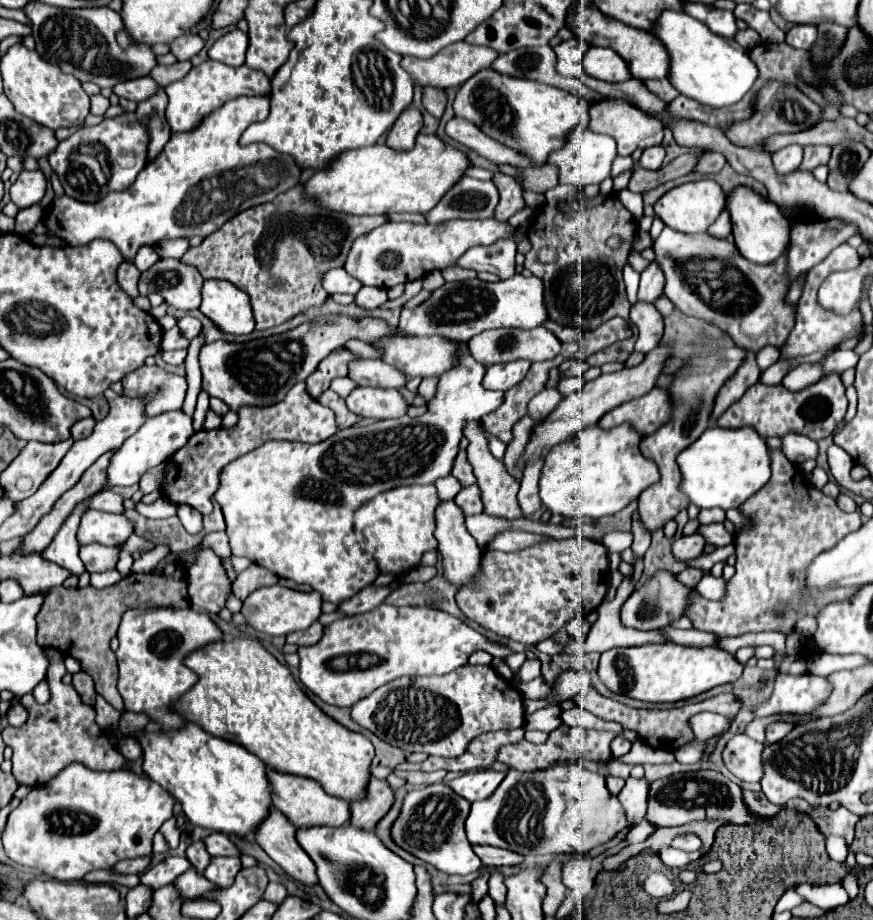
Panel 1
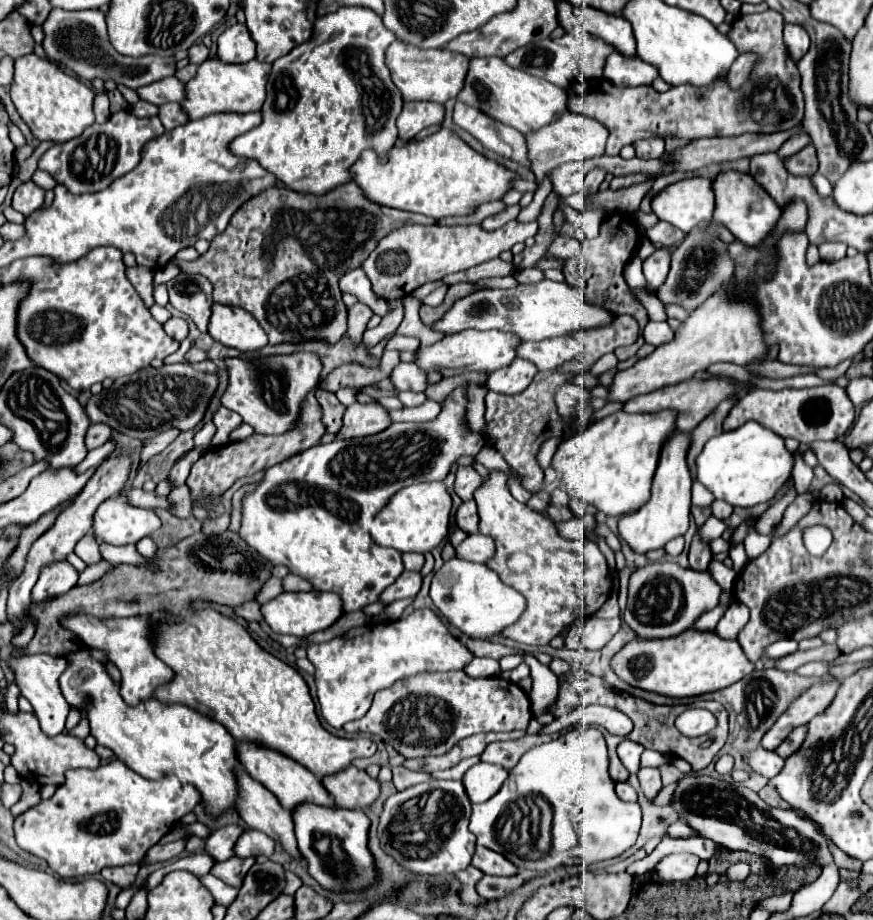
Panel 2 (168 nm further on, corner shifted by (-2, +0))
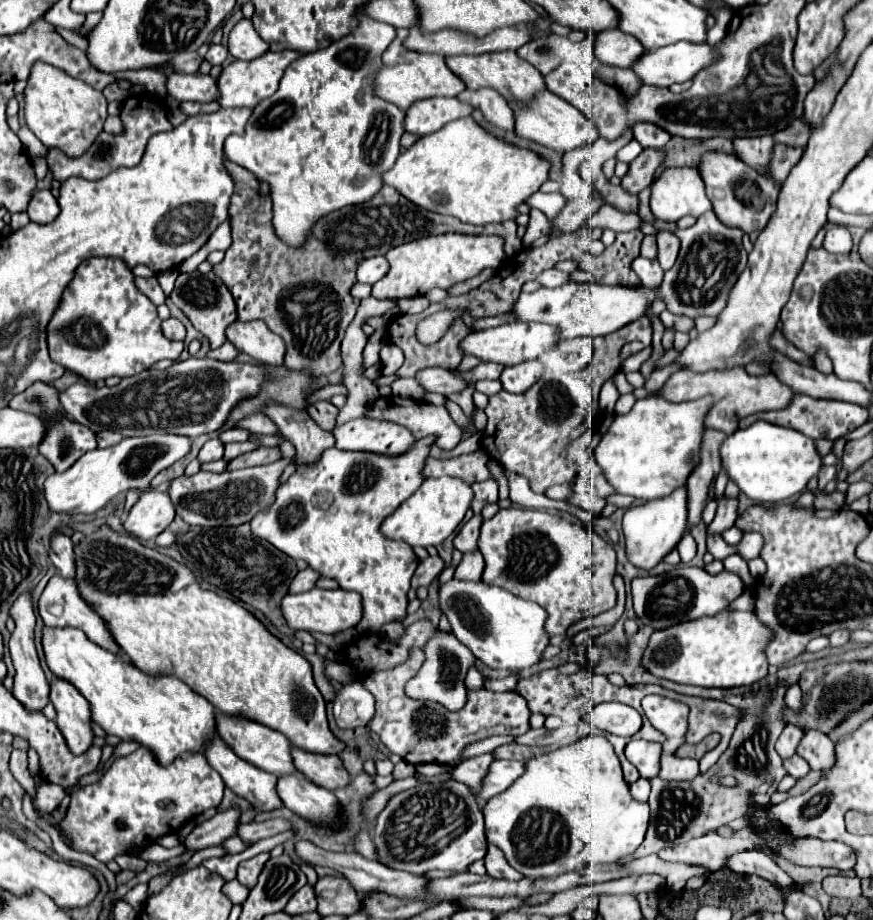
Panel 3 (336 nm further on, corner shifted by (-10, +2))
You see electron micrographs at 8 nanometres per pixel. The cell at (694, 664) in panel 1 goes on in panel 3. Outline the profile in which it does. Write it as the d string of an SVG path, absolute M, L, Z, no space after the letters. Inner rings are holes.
M724 609L712 617L700 617L670 625L670 629L654 631L642 657L642 665L656 677L684 685L724 689L752 685L768 675L766 645L772 635L774 633L770 633L754 613Z

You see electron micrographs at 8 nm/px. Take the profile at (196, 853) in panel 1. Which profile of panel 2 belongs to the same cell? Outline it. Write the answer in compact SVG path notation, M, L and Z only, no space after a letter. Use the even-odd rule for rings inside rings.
M226 825L226 827L218 829L218 831L214 831L206 839L206 853L210 853L214 861L230 859L234 855L232 845L238 839L240 833L242 833L242 827L238 827L238 825Z

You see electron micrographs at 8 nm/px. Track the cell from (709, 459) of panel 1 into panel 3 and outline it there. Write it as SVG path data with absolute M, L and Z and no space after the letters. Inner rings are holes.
M758 421L748 429L740 429L726 437L720 455L722 467L728 471L730 479L756 503L780 503L800 495L822 467L822 455L818 453L814 439L766 421Z

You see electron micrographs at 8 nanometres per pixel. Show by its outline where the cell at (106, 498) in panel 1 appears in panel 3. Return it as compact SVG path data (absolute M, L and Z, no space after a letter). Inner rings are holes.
M280 459L276 463L238 469L238 471L224 471L224 473L198 471L192 477L182 475L174 479L168 493L172 497L176 513L188 525L198 525L198 527L242 525L252 521L256 513L266 511L274 503L274 493L280 487L280 475L288 463L290 463L288 459Z

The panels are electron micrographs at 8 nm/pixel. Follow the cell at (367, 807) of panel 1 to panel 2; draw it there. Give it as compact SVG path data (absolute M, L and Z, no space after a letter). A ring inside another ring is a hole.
M350 765L348 769L344 769L338 775L332 775L332 777L322 779L322 785L334 797L334 801L336 801L336 805L340 809L366 809L366 807L370 807L380 797L380 791L382 791L378 779L372 779L366 771L356 769L354 765Z

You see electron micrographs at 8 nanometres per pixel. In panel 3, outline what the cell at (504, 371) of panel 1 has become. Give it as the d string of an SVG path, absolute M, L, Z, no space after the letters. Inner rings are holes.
M534 359L512 367L504 367L500 381L502 381L502 387L510 393L524 393L542 377L542 373L544 373L544 365Z

